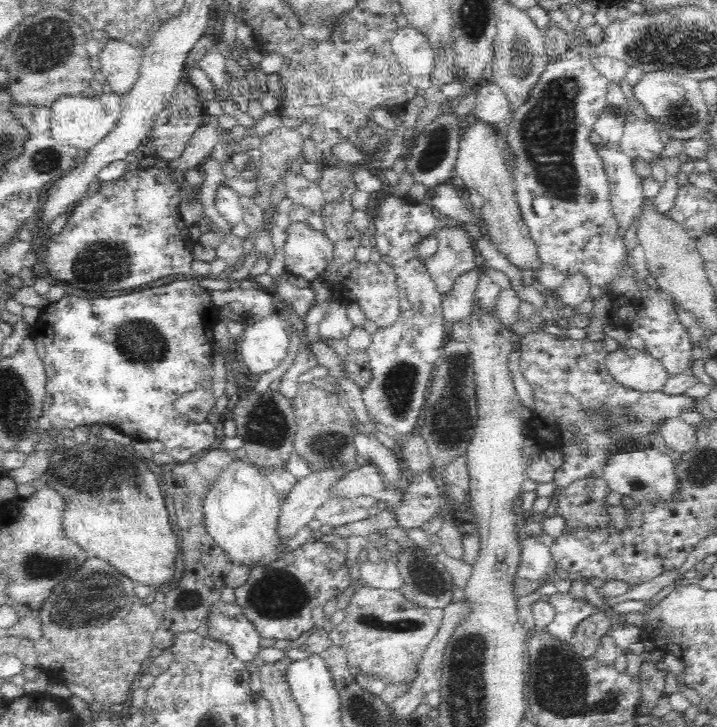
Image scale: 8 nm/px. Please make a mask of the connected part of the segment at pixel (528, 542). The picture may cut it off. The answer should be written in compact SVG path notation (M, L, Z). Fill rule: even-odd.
M534 535L521 540L521 562L517 576L526 580L538 580L543 577L552 563L551 550L540 543Z

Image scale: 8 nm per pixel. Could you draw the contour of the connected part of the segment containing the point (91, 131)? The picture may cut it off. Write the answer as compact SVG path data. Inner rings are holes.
M111 92L100 96L60 96L50 106L51 135L62 144L89 151L113 128L120 116L121 98Z

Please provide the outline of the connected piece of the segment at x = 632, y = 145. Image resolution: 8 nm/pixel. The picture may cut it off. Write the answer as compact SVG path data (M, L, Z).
M626 109L623 120L623 137L619 144L619 150L634 161L640 159L646 162L660 157L664 150L664 143L660 139L660 128L656 123L632 115Z

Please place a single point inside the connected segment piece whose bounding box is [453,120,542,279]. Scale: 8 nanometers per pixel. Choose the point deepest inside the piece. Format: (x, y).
(480, 164)

